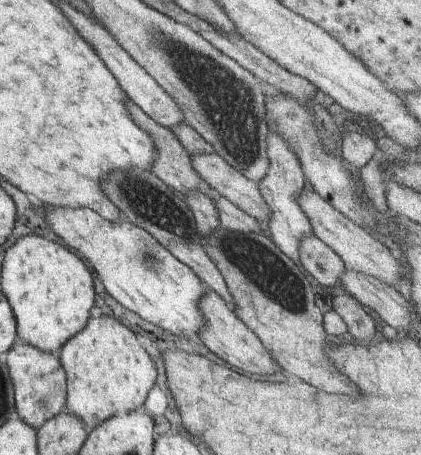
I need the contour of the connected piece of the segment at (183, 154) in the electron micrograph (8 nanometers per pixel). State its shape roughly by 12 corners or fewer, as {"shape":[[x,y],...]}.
{"shape":[[124,104],[131,119],[152,137],[151,171],[183,198],[215,193],[193,169],[191,153],[169,128],[138,105]]}

